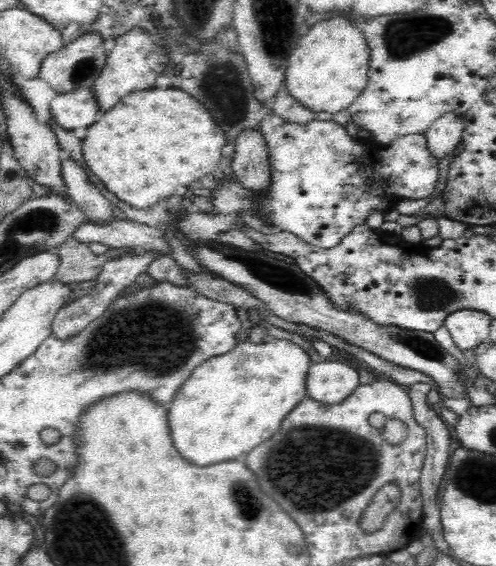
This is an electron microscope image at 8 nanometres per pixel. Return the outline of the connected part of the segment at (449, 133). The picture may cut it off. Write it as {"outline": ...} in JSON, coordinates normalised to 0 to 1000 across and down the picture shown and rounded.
{"outline":[[[903,198],[877,212],[853,237],[861,261],[883,283],[901,277],[927,253],[938,228],[938,208],[919,198]]]}

